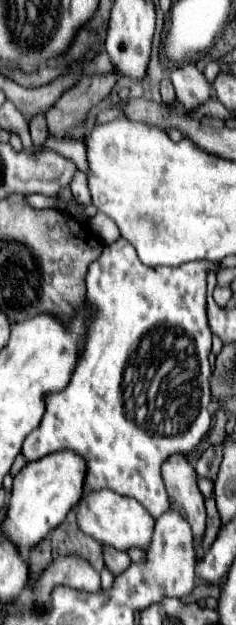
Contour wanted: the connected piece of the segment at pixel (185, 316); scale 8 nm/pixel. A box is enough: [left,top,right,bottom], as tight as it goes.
[23,238,215,518]

